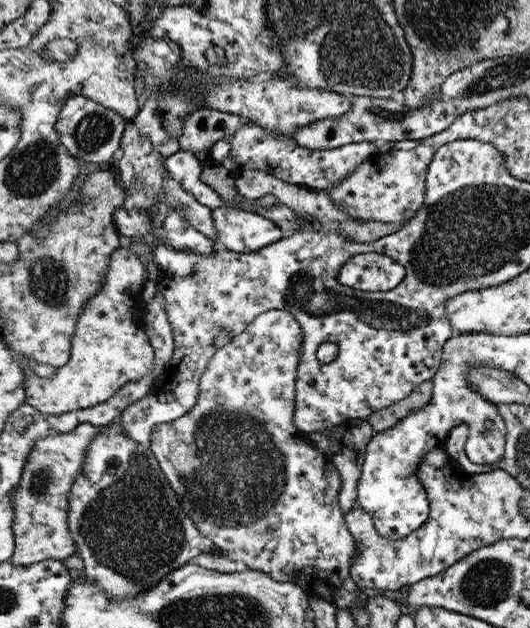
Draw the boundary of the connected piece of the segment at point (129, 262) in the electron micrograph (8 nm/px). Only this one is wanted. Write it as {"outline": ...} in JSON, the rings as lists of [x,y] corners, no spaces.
{"outline":[[[122,245],[110,256],[110,271],[106,274],[103,287],[87,302],[78,317],[78,327],[73,339],[73,351],[70,361],[63,367],[56,368],[51,378],[41,378],[36,374],[25,377],[27,405],[35,406],[47,415],[61,415],[75,410],[87,409],[105,403],[123,386],[139,382],[154,367],[154,346],[146,333],[143,321],[143,285],[148,273],[144,263],[127,246]]]}

